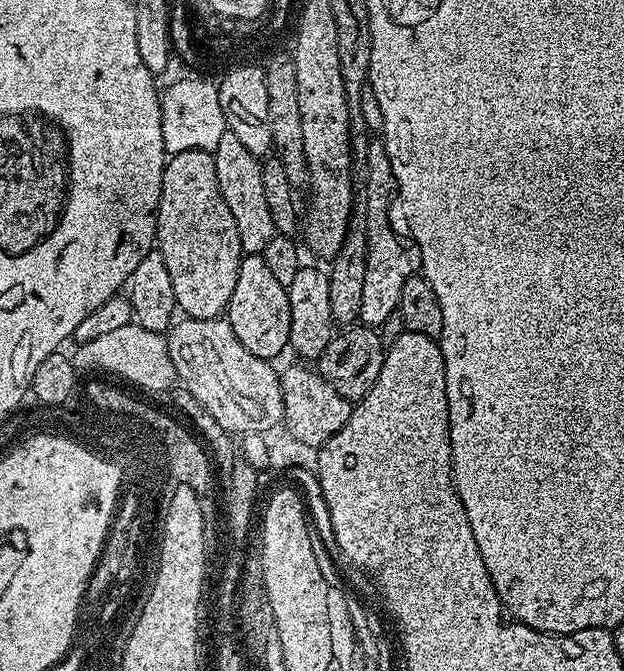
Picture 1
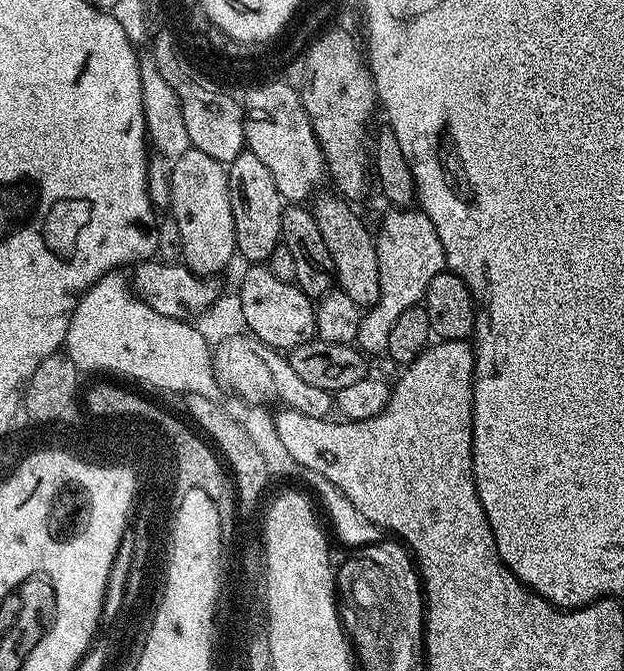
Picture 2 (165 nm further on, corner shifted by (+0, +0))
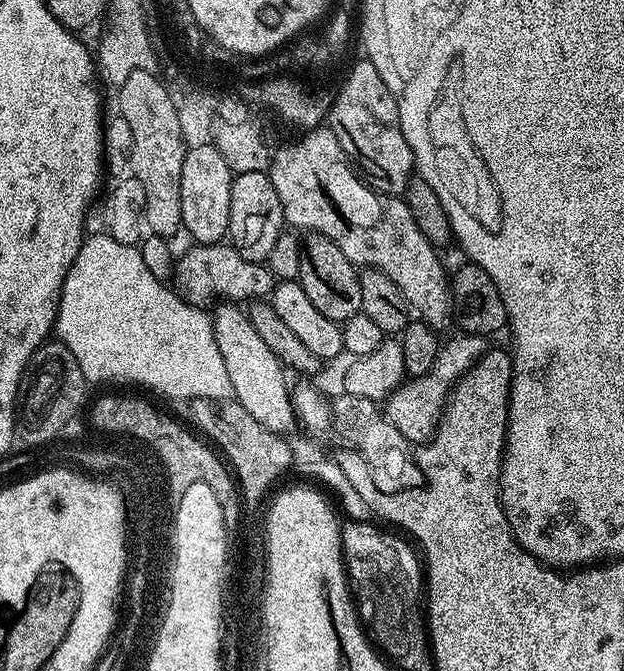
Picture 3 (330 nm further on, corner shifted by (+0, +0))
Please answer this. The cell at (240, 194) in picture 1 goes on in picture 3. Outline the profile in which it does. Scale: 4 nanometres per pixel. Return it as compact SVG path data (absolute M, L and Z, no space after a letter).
M241 172L232 181L230 190L230 222L228 236L233 248L255 264L267 261L274 242L285 231L282 202L278 202L278 190L267 172Z

